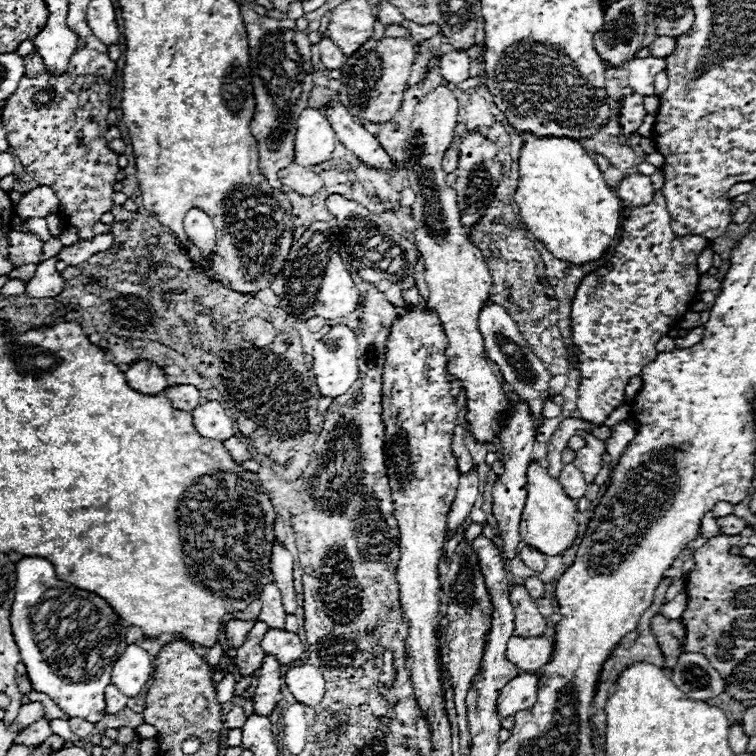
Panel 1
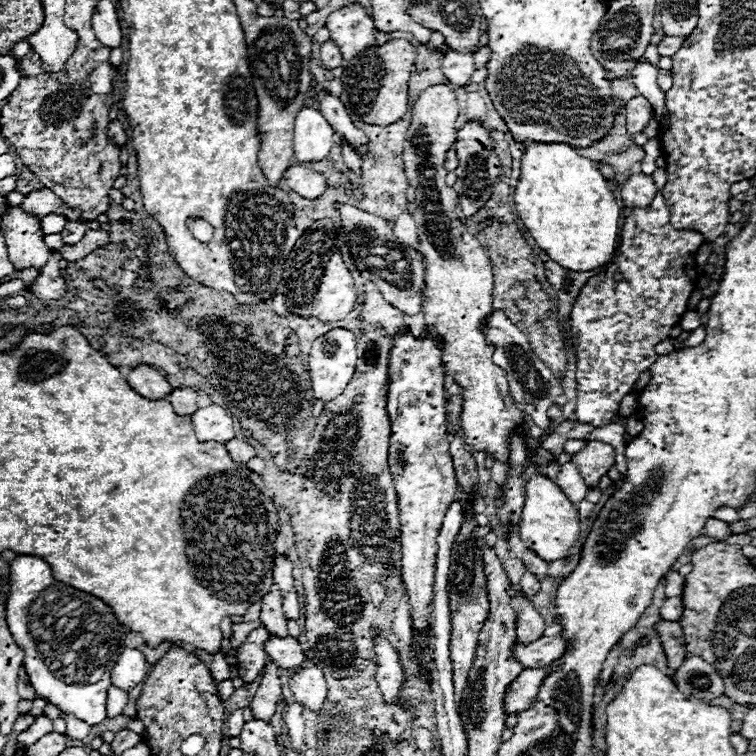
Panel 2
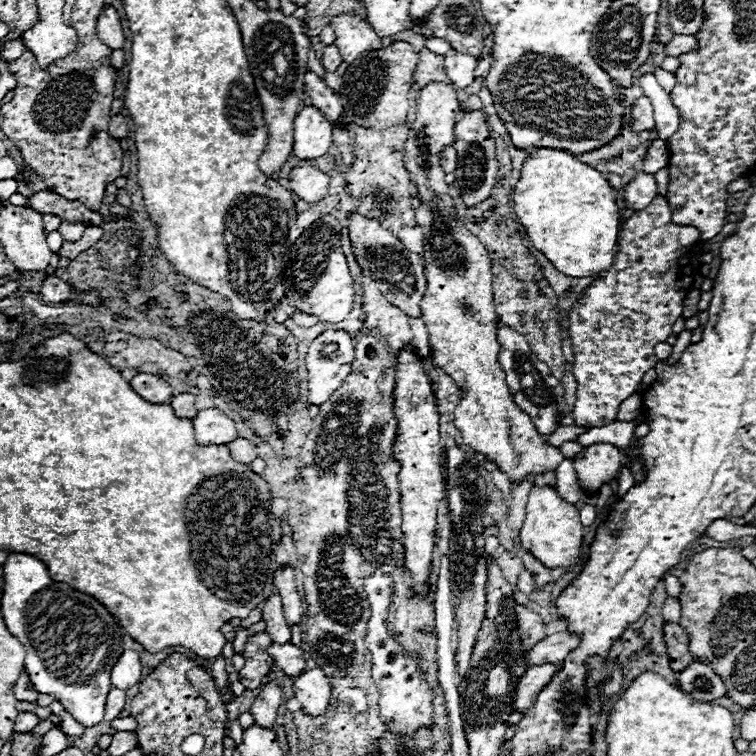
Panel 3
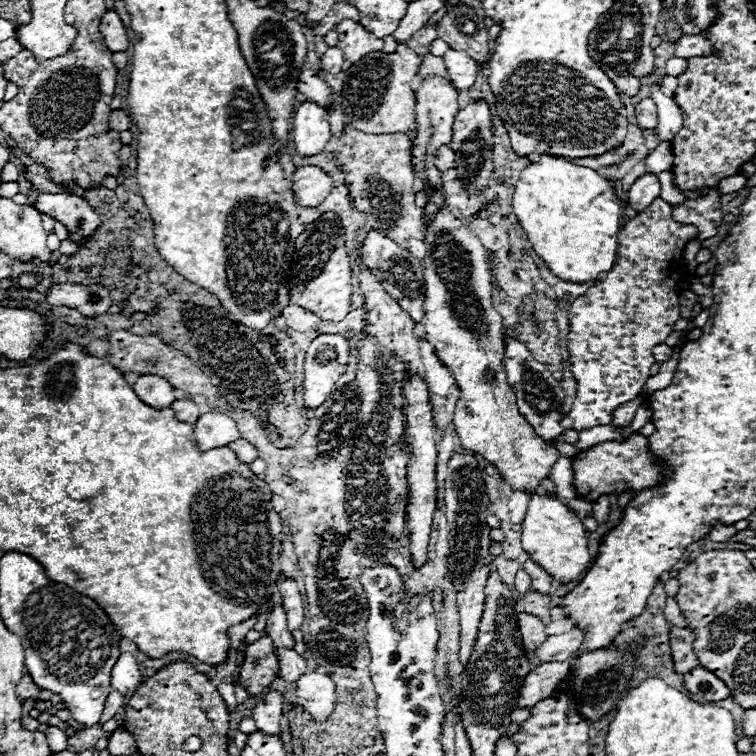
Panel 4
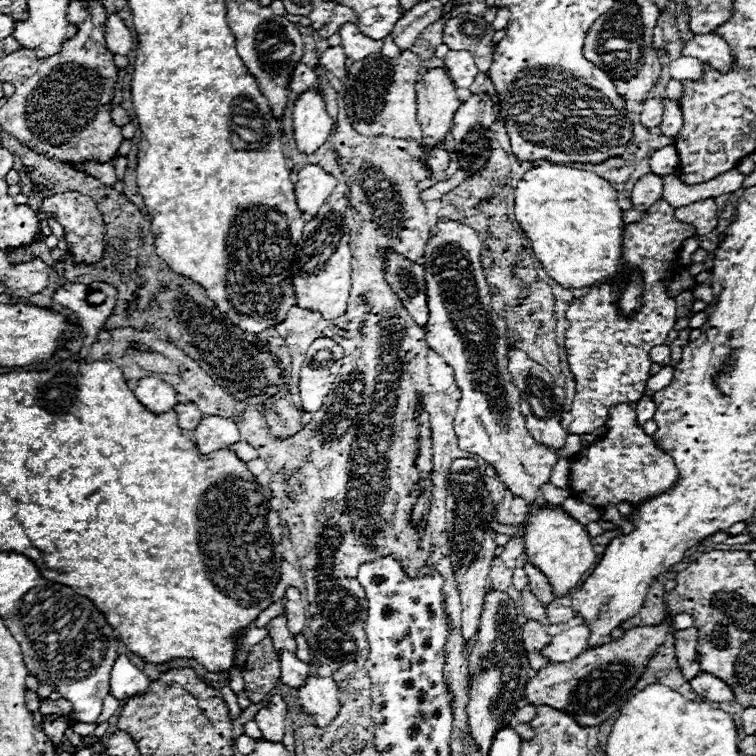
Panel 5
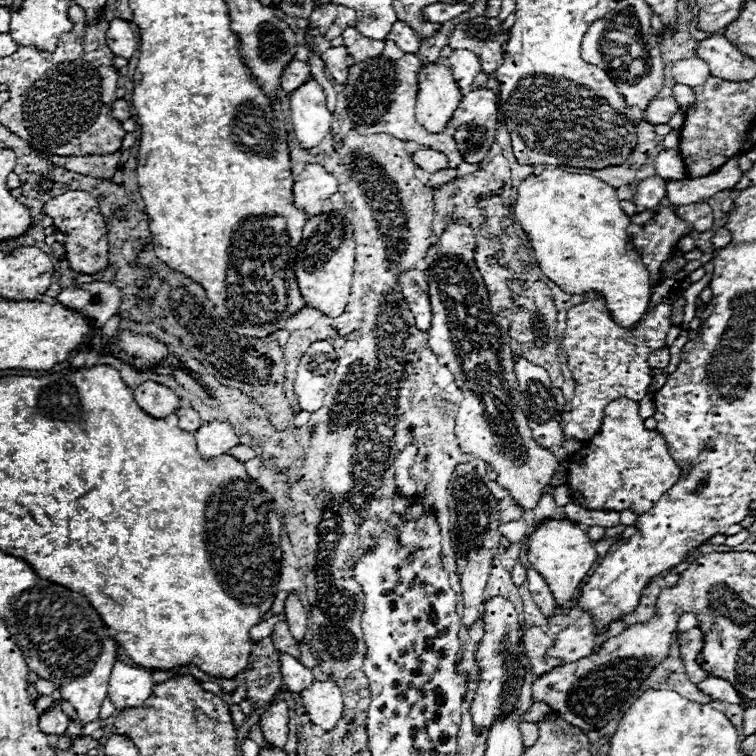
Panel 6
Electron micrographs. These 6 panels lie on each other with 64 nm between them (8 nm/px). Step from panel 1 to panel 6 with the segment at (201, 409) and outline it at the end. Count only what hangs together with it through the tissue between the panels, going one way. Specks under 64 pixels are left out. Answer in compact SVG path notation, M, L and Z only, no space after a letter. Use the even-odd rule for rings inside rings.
M212 420L204 426L200 426L194 432L194 436L196 436L198 452L204 458L214 458L214 456L226 454L232 446L240 444L236 430L228 422L218 422L218 420Z

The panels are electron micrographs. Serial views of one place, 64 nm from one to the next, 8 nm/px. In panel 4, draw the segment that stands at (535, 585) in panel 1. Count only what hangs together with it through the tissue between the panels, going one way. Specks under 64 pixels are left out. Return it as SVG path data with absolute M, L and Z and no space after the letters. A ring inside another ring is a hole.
M518 570L516 572L516 580L514 580L514 586L520 594L526 594L532 590L532 582L530 582L530 576L524 572L524 570Z

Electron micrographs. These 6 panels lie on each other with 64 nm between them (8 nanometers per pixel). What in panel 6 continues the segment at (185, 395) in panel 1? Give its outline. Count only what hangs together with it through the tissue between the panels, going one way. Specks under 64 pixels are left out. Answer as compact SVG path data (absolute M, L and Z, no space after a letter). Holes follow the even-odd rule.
M178 408L176 416L178 416L178 426L188 432L196 432L196 428L200 428L200 424L202 424L202 420L194 408Z

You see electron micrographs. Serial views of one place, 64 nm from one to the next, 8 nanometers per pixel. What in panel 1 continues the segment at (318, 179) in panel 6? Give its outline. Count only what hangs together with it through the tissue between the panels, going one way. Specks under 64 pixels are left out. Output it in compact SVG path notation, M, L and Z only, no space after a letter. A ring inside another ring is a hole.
M294 162L288 168L282 168L278 172L278 178L284 186L292 188L294 192L298 192L302 196L312 196L314 192L318 192L324 186L322 178L316 172L312 172L310 168L298 166Z

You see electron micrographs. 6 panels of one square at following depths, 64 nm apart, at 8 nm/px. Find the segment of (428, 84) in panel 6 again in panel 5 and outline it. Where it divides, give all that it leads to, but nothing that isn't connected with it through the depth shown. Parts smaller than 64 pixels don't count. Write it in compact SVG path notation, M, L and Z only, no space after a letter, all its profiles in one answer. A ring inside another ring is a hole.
M434 68L434 70L428 70L428 72L422 74L422 80L416 84L416 100L418 100L416 120L418 120L420 128L422 128L422 140L420 140L422 154L420 154L420 164L430 172L430 168L426 164L428 152L432 152L432 148L438 146L448 136L450 126L452 126L454 112L458 110L460 102L458 102L458 96L456 96L454 82L448 78L448 74L442 68Z

